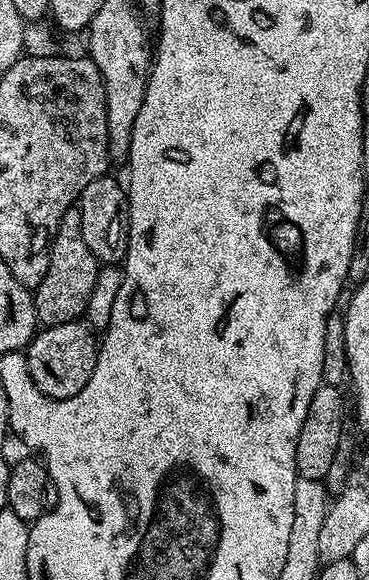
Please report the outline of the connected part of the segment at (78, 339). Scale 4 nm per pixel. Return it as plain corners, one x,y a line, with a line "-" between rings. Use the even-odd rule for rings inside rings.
85,321
38,330
24,352
24,357
33,383
43,394
52,399
75,397
75,393
79,393
79,389
83,389
83,385
91,381
99,346
98,336
95,337
92,333
94,334
90,324

